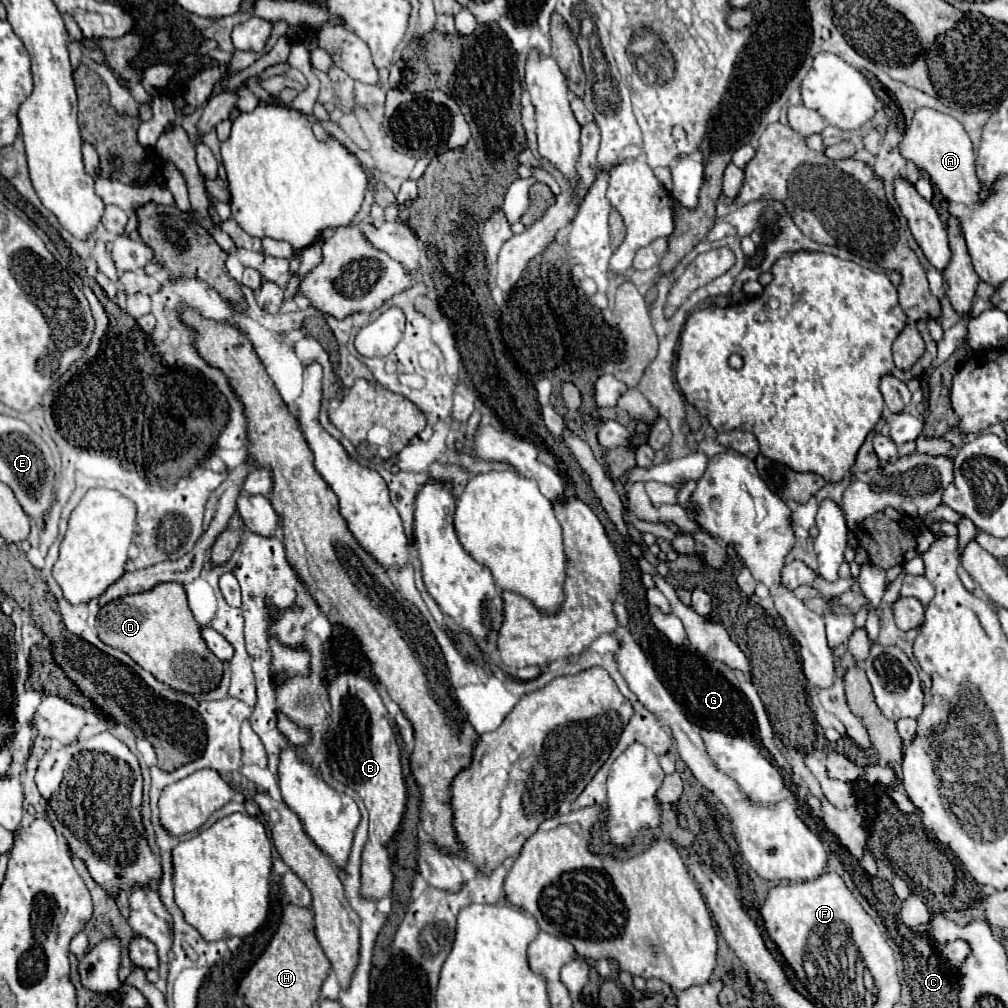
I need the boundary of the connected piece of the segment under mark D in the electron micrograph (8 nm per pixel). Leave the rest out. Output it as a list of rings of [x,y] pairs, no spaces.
[[[158,584],[144,594],[132,594],[104,604],[98,612],[98,636],[104,644],[124,650],[156,680],[186,694],[206,694],[220,686],[224,664],[200,638],[200,626],[188,608],[182,584]]]

